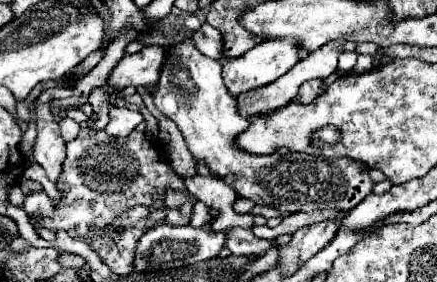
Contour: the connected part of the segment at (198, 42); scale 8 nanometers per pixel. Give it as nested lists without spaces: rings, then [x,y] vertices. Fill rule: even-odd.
[[[202,23],[202,27],[198,31],[194,31],[192,35],[194,45],[208,57],[222,61],[224,59],[224,39],[222,33],[218,29],[214,29],[208,23]]]

